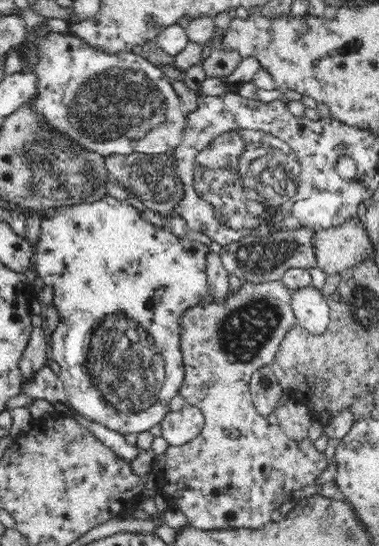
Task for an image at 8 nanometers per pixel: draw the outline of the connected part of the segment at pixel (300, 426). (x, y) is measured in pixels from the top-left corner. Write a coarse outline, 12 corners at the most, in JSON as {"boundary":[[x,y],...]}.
{"boundary":[[289,399],[275,409],[292,440],[308,437],[312,420],[306,404]]}

